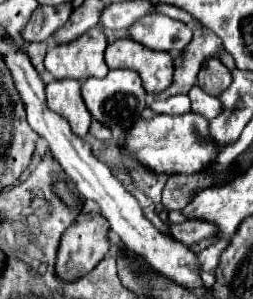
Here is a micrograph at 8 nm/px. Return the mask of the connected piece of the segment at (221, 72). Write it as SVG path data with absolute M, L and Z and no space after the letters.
M217 57L207 59L199 71L199 87L219 97L229 85L231 85L231 71Z

